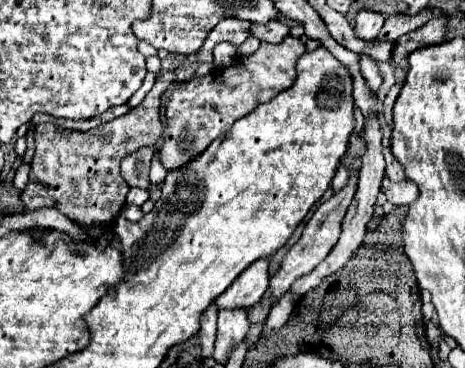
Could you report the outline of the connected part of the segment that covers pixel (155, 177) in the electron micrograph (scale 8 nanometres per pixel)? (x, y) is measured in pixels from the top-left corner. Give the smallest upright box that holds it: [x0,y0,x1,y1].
[149,157,167,185]

